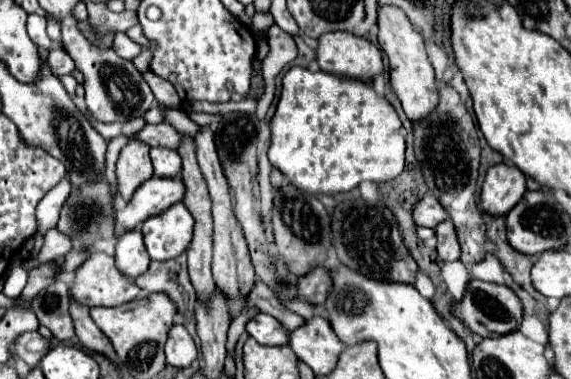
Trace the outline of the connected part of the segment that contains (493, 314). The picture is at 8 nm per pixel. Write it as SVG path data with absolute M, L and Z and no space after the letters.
M473 279L473 283L469 283L469 287L467 287L467 295L455 307L455 315L461 321L465 321L473 333L477 333L481 337L497 337L497 335L505 335L505 333L511 333L513 329L521 327L523 305L509 287Z

